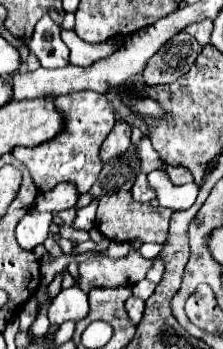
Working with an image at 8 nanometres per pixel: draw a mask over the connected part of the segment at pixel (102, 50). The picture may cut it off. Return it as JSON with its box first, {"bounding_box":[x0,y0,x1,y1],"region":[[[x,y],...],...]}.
{"bounding_box":[61,31,123,65],"region":[[[61,31],[61,39],[63,43],[71,49],[71,57],[69,61],[73,65],[91,65],[97,59],[103,59],[107,55],[113,55],[113,51],[117,51],[123,45],[121,37],[115,39],[107,39],[103,43],[87,43],[83,39],[79,39],[73,31]]]}

